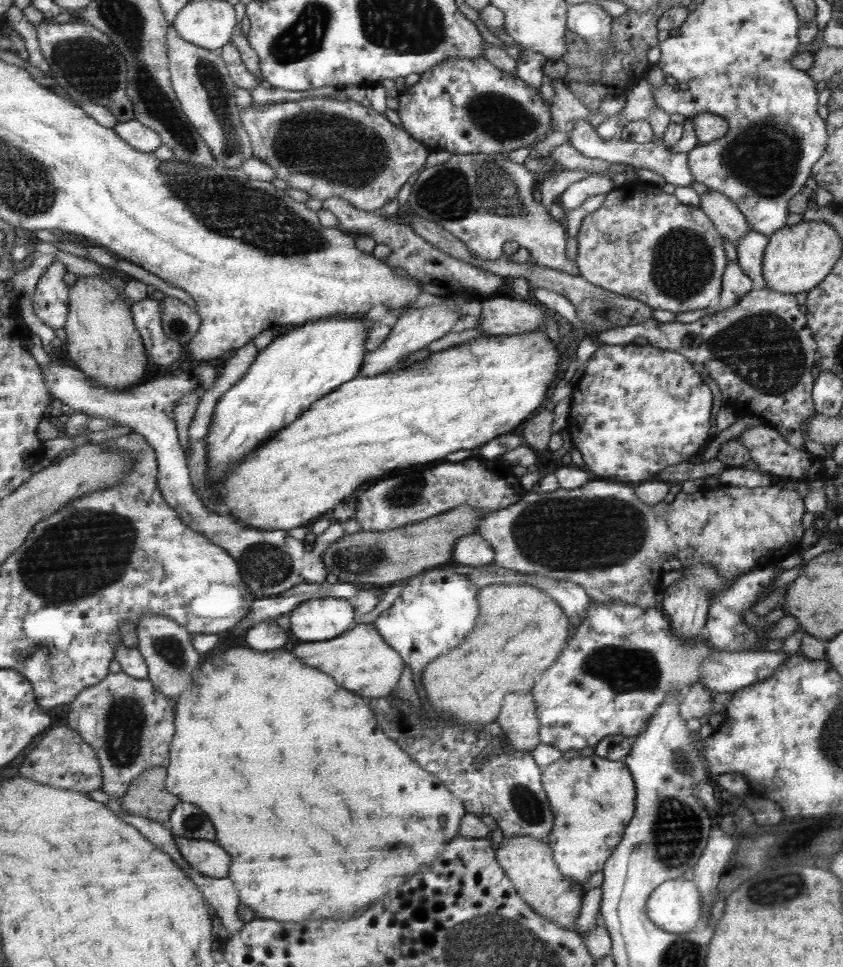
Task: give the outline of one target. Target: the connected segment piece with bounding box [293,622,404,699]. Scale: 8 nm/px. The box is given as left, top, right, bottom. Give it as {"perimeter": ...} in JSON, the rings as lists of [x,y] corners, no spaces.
{"perimeter":[[[371,622],[354,624],[353,628],[330,641],[299,644],[293,652],[307,666],[327,670],[339,686],[347,686],[347,690],[355,690],[355,694],[363,694],[363,698],[383,698],[391,694],[404,666],[398,651],[382,638]]]}

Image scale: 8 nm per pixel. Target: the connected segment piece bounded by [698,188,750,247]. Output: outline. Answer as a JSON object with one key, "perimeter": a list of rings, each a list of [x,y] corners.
{"perimeter":[[[707,188],[707,191],[699,196],[698,207],[714,223],[722,238],[731,242],[734,247],[737,244],[737,238],[739,236],[743,238],[743,234],[750,230],[749,223],[745,221],[745,217],[735,204],[727,196],[711,188]]]}

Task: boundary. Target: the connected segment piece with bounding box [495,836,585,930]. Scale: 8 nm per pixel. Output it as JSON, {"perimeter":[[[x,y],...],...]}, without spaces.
{"perimeter":[[[531,836],[503,837],[496,845],[495,857],[499,858],[499,866],[503,866],[502,869],[507,870],[507,874],[511,874],[511,885],[527,906],[533,907],[543,918],[549,918],[563,930],[575,930],[585,888],[559,873],[553,851],[544,839]]]}

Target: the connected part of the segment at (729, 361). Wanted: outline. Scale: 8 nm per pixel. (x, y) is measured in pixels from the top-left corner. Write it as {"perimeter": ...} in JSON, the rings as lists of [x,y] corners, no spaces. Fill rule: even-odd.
{"perimeter":[[[753,288],[738,299],[737,304],[713,314],[703,314],[703,318],[690,324],[681,322],[658,322],[653,318],[642,324],[617,327],[596,335],[601,345],[626,345],[638,338],[660,350],[675,351],[696,365],[703,366],[709,378],[717,384],[721,401],[736,415],[756,416],[770,429],[778,432],[795,450],[806,450],[803,445],[800,425],[803,420],[815,413],[814,402],[811,402],[811,388],[814,388],[811,366],[815,360],[815,339],[805,322],[805,316],[799,316],[799,308],[793,294],[780,294],[767,289]]]}

